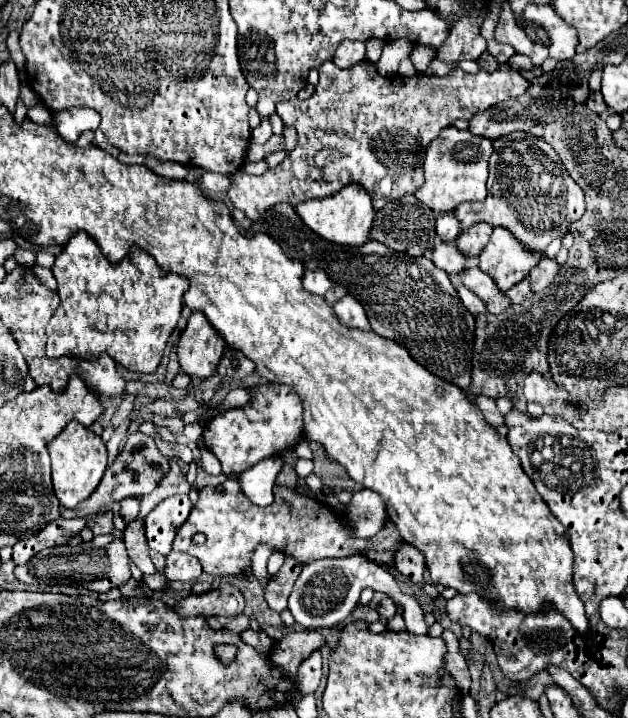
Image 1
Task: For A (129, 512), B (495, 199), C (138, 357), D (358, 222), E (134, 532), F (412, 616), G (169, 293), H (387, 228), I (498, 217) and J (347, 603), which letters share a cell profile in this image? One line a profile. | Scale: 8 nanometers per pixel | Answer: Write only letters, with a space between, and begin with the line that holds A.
A
B I
C G
D
E
F J
H

